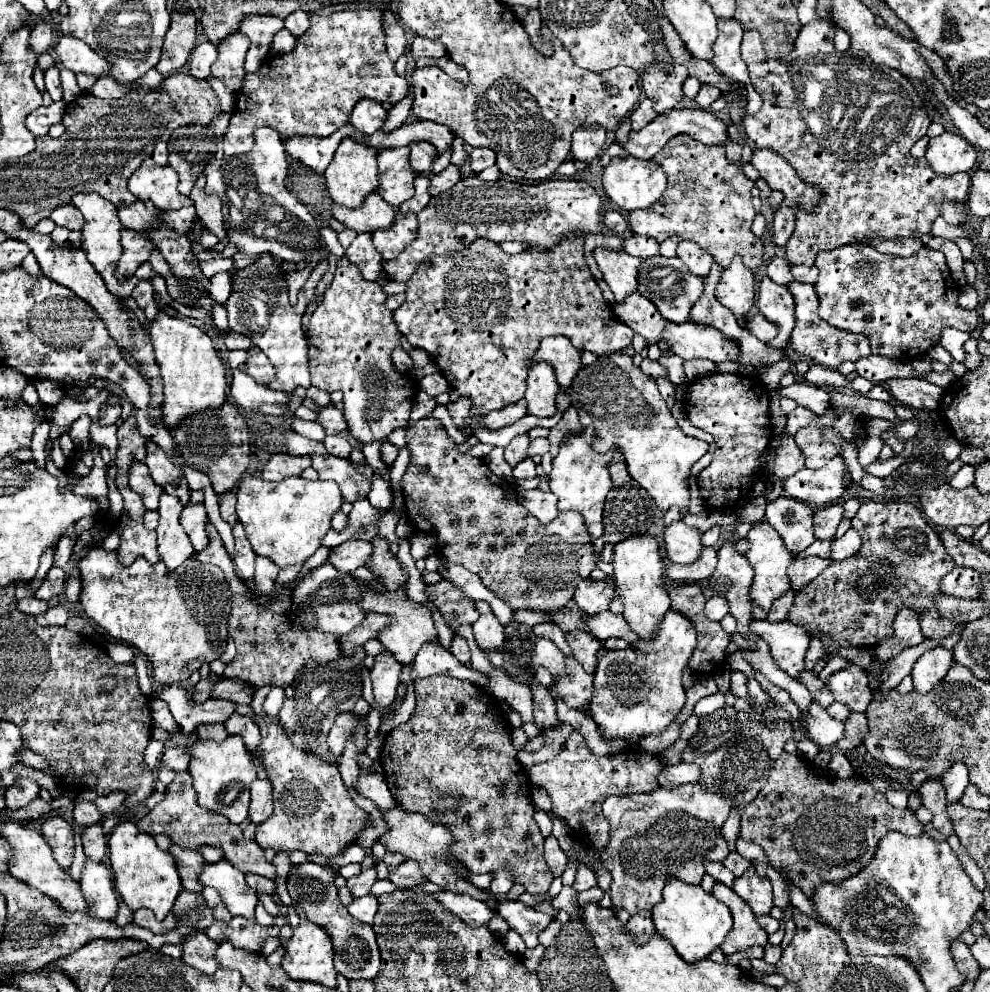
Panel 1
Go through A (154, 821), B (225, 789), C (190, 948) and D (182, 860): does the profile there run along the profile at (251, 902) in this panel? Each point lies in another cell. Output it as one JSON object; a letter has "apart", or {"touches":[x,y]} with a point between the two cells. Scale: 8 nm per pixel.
{"A":{"touches":[234,866]},"B":"apart","C":"apart","D":{"touches":[199,874]}}

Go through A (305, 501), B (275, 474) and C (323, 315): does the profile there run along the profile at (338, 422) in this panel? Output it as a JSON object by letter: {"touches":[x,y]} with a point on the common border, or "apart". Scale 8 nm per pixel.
{"A":"apart","B":"apart","C":{"touches":[345,420]}}

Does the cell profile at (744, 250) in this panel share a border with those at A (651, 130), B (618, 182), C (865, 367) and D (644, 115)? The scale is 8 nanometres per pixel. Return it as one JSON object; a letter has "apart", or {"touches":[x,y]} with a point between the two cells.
{"A":{"touches":[692,138]},"B":{"touches":[661,194]},"C":"apart","D":"apart"}

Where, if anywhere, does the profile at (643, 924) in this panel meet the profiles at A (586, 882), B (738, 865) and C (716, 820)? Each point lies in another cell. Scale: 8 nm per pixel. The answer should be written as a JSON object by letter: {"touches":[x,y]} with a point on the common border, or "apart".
{"A":"apart","B":"apart","C":{"touches":[632,913]}}

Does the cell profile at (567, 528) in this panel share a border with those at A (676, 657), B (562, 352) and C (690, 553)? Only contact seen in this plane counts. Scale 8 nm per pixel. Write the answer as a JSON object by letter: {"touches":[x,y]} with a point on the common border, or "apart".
{"A":"apart","B":"apart","C":"apart"}

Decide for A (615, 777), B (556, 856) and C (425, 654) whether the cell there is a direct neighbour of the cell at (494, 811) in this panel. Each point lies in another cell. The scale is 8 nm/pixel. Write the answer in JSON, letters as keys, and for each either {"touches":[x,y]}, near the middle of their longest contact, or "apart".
{"A":{"touches":[528,777]},"B":{"touches":[545,860]},"C":{"touches":[451,676]}}

